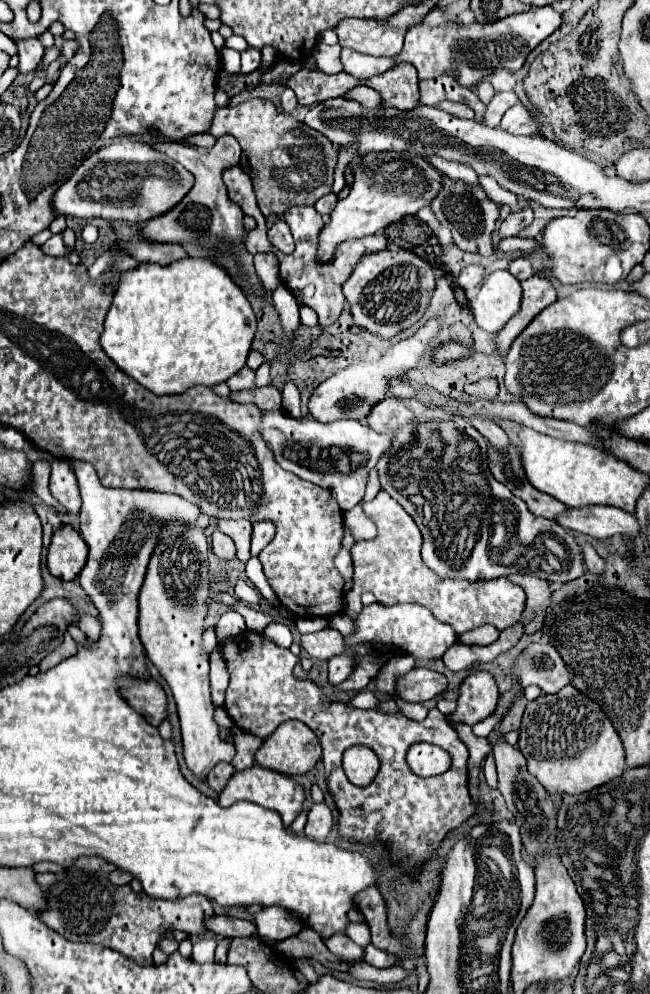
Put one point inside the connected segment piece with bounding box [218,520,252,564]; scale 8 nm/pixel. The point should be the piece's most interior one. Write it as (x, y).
(239, 530)

